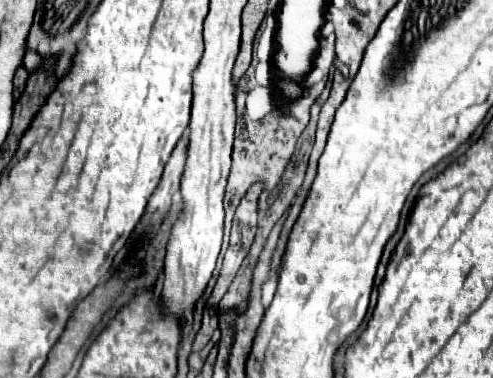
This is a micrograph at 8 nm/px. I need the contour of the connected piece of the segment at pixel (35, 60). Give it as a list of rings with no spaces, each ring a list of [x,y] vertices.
[[[27,51],[25,57],[23,57],[23,67],[33,73],[33,71],[39,71],[41,65],[45,65],[45,59],[41,55],[37,55],[35,51]]]

